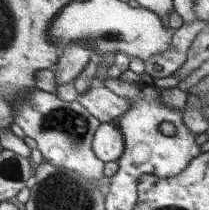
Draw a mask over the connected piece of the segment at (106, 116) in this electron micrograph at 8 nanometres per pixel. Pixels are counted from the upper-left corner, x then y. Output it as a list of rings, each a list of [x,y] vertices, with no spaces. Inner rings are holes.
[[[106,85],[99,87],[92,86],[87,93],[78,97],[78,101],[85,107],[88,107],[88,110],[103,123],[114,123],[126,115],[132,109],[132,105],[134,105],[132,100],[118,95],[118,93]]]

